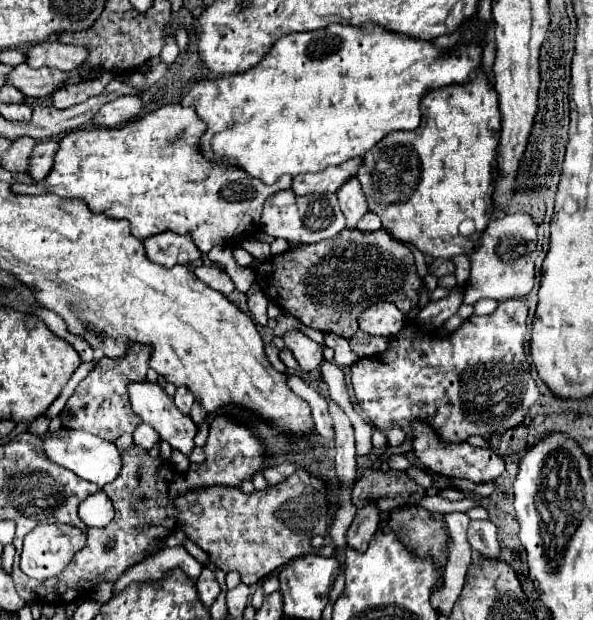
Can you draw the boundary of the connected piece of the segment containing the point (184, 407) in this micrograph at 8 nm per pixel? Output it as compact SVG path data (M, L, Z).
M179 386L179 388L175 390L173 400L175 400L175 406L177 406L183 414L189 414L189 410L191 410L191 406L193 406L193 402L195 402L193 392L191 392L187 386Z

